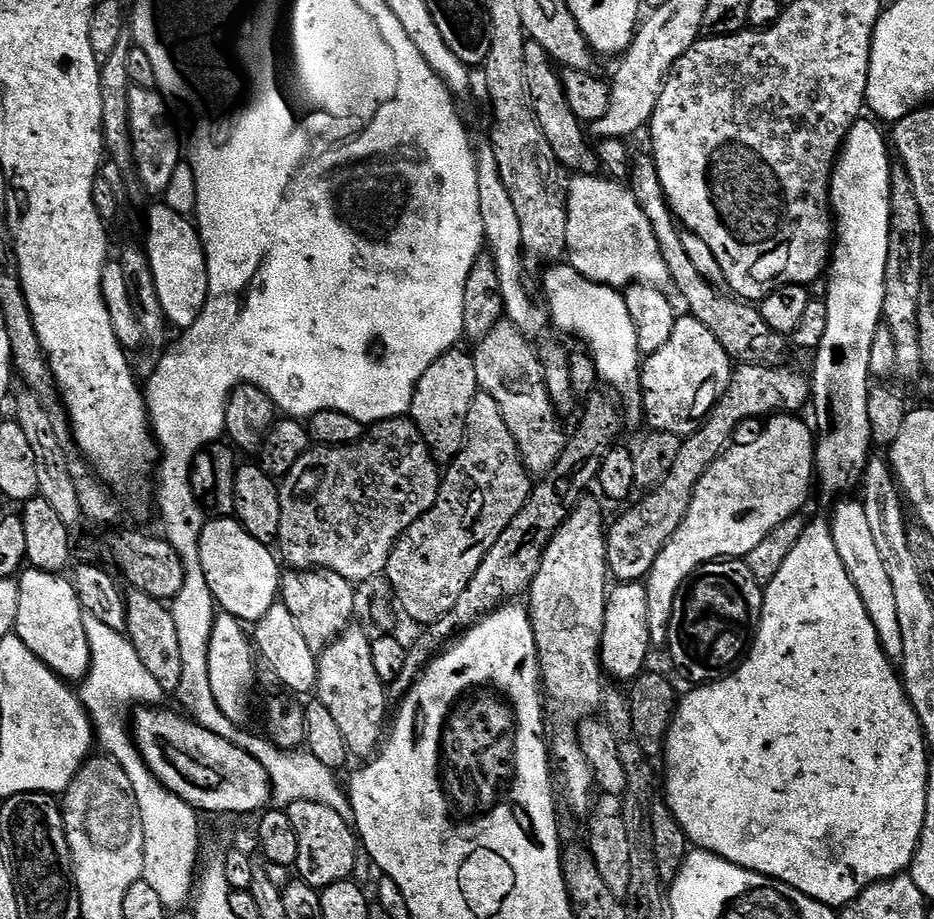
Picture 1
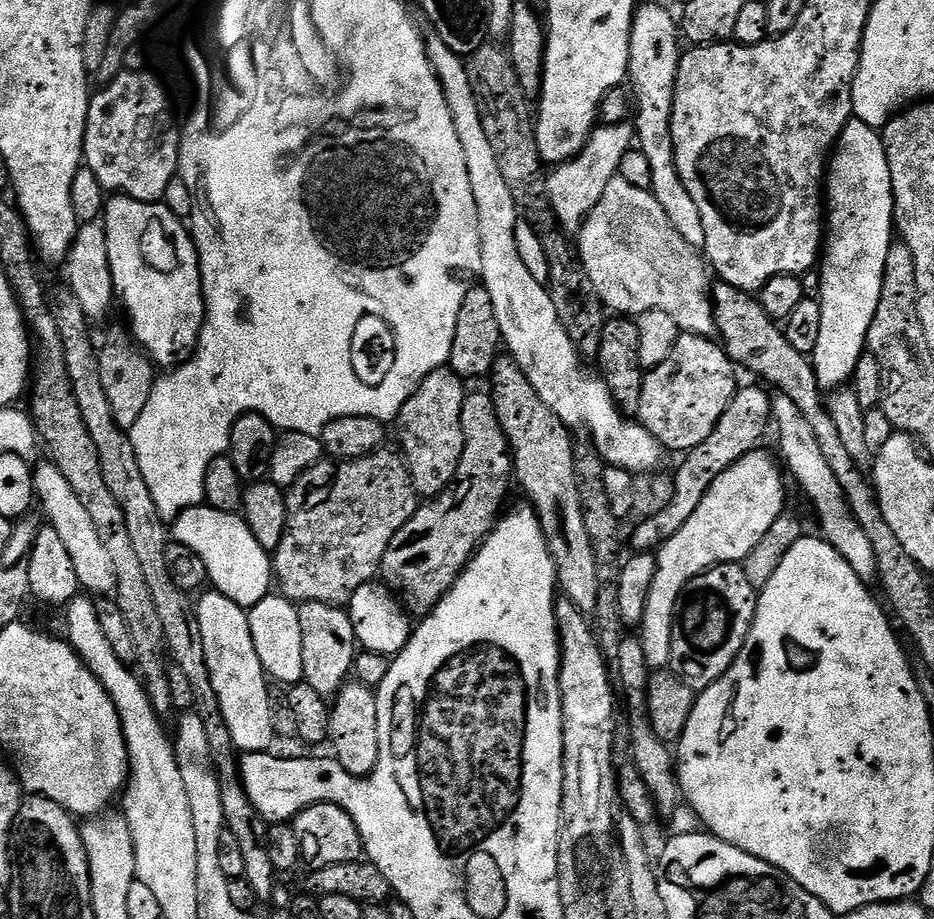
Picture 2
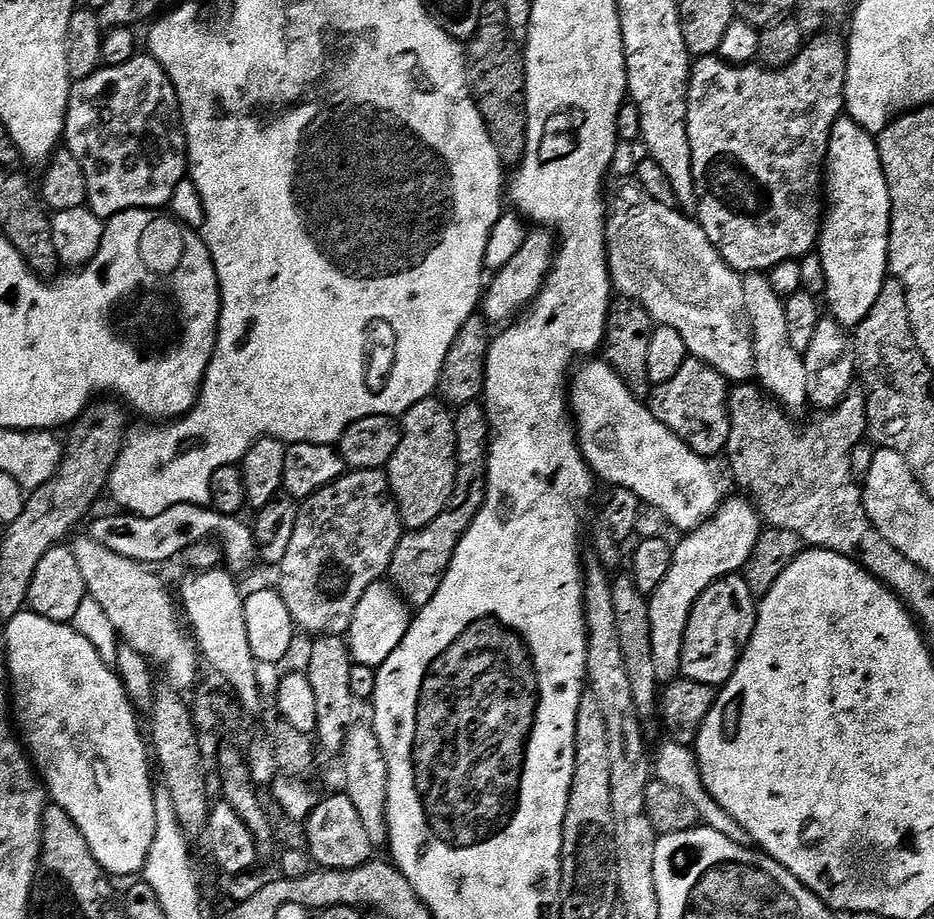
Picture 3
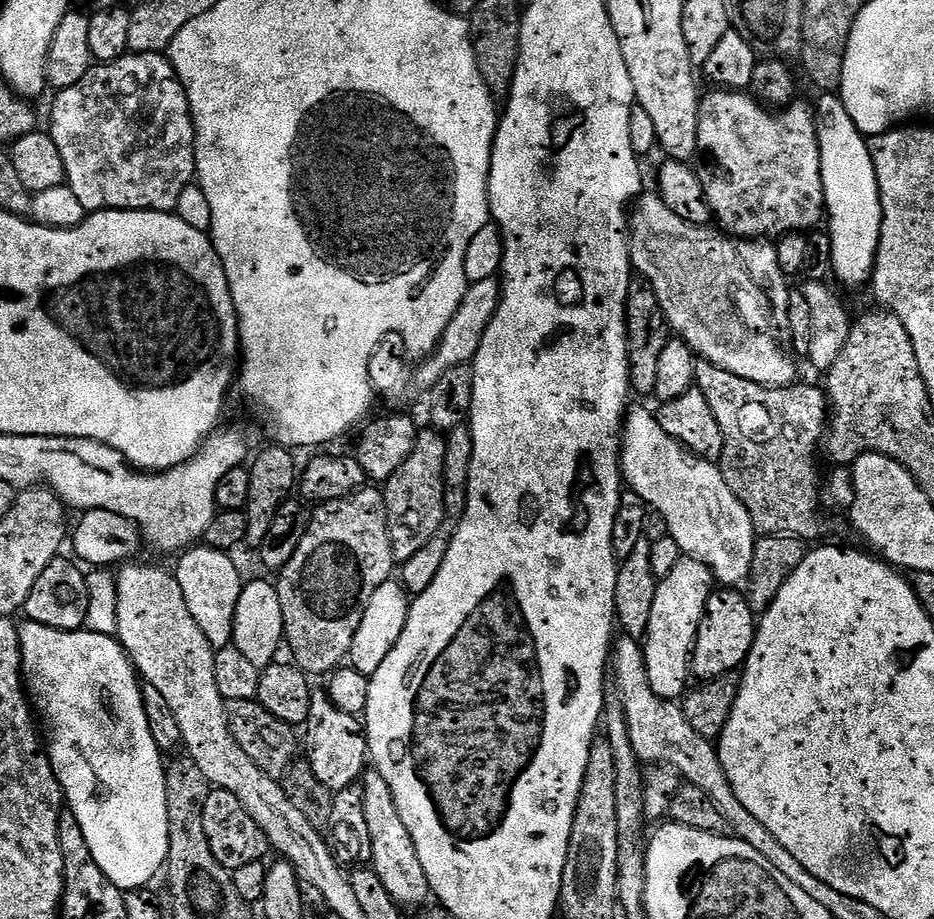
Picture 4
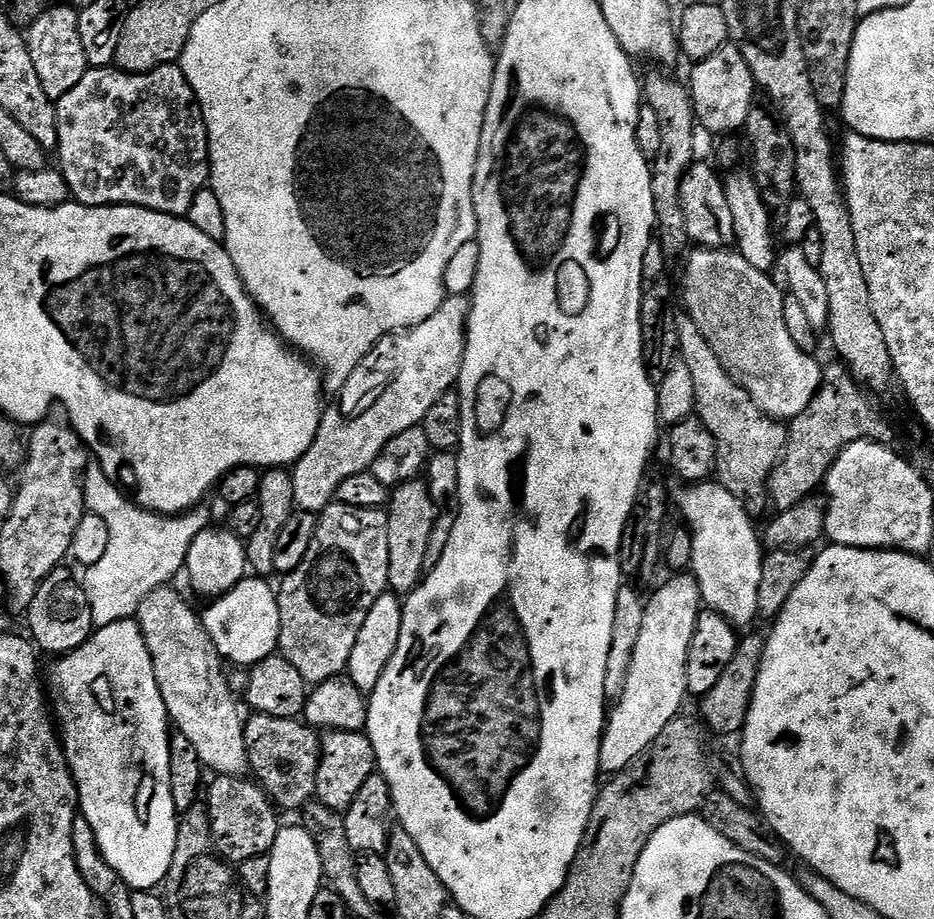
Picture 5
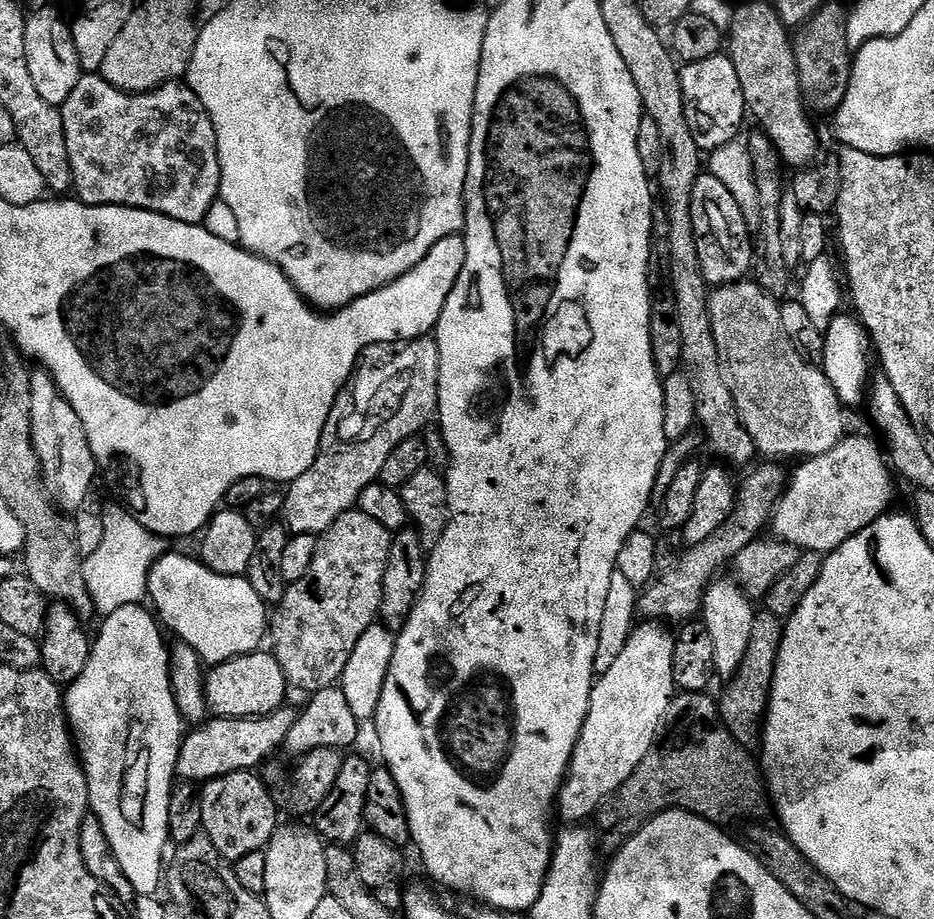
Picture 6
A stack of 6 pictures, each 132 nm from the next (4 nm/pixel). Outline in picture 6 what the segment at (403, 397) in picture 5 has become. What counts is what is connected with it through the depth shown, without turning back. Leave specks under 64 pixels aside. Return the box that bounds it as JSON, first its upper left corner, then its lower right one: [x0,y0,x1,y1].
[282,354,440,536]

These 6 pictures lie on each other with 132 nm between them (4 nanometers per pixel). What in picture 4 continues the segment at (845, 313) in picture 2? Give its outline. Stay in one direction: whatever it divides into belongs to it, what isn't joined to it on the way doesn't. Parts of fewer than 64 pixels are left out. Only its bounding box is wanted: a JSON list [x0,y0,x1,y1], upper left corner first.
[814,94,882,288]

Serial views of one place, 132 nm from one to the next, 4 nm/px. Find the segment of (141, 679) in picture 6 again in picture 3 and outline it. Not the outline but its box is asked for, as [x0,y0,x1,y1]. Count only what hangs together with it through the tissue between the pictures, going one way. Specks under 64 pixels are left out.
[6,610,156,876]

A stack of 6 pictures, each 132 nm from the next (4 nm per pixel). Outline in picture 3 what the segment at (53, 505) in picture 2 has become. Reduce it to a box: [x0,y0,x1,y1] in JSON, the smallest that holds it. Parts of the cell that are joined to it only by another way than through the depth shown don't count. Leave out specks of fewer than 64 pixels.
[71,534,202,690]

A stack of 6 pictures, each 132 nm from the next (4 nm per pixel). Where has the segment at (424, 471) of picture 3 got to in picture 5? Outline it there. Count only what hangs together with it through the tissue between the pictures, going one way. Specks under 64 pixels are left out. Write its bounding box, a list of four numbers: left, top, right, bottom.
[386,478,438,598]

